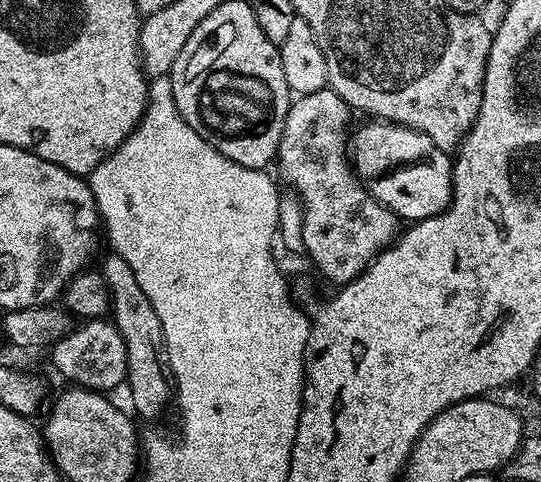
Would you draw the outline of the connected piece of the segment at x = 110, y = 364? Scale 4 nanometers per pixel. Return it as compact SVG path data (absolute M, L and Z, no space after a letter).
M89 319L85 321L60 341L52 344L50 351L52 351L53 366L62 377L68 380L67 383L97 390L99 393L107 393L118 385L121 387L125 381L127 370L126 342L122 338L122 334L119 333L117 326L107 319Z

